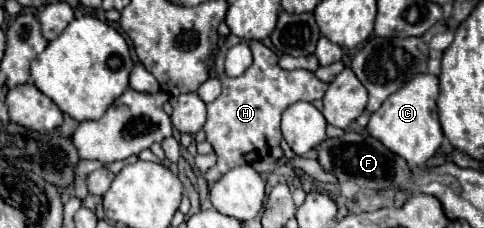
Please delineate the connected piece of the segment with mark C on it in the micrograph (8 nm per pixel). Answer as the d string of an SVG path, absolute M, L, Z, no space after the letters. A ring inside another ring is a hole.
M416 75L410 79L402 89L398 89L394 95L390 95L382 107L372 113L368 121L368 133L378 139L386 149L406 159L408 167L420 167L424 165L440 147L444 133L438 121L438 109L436 99L440 91L440 79L436 75Z

